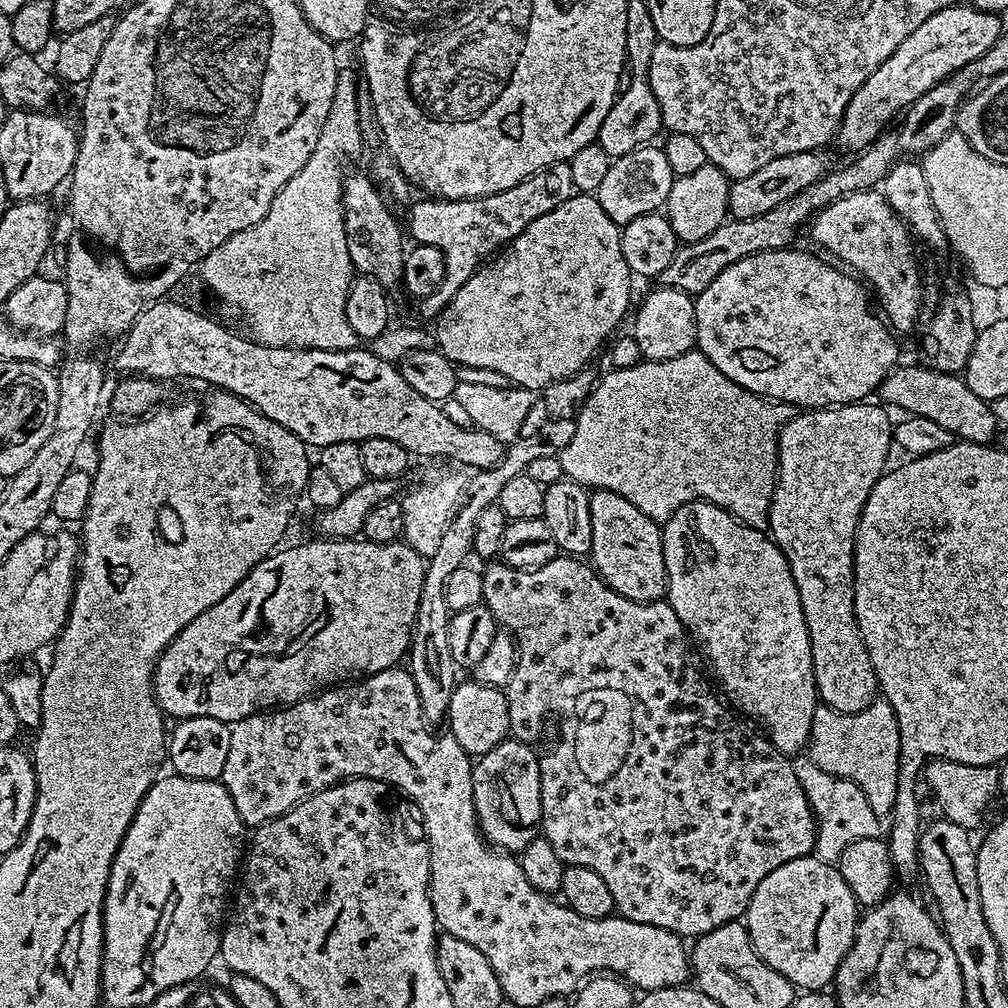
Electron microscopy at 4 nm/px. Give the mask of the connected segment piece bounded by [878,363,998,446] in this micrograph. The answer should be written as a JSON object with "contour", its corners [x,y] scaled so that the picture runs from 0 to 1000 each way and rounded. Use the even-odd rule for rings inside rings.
{"contour":[[[916,360],[896,361],[886,365],[885,370],[873,380],[871,393],[878,402],[886,401],[897,411],[923,415],[923,419],[931,419],[931,423],[942,427],[942,431],[952,438],[980,442],[987,438],[984,436],[988,433],[990,418],[984,410],[984,402],[970,395],[970,391],[958,383],[955,372],[932,369]]]}

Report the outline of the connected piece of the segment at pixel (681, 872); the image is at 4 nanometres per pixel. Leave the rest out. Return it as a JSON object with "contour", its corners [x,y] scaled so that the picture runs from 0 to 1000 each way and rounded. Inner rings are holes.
{"contour":[[[553,550],[536,563],[517,565],[516,575],[500,575],[500,579],[488,579],[488,575],[480,575],[478,585],[480,586],[479,602],[486,605],[486,609],[497,624],[505,623],[509,627],[505,628],[510,632],[514,644],[512,664],[502,680],[507,729],[520,738],[531,739],[532,733],[540,730],[542,726],[536,718],[536,710],[540,708],[540,704],[552,704],[552,700],[558,700],[558,706],[562,708],[562,720],[554,720],[556,735],[553,735],[550,740],[552,750],[548,752],[548,756],[544,756],[542,764],[536,764],[538,828],[544,832],[546,839],[550,839],[550,844],[554,847],[554,851],[558,851],[560,858],[589,863],[589,867],[593,867],[593,871],[601,875],[601,880],[611,896],[610,904],[614,908],[634,917],[665,923],[676,931],[699,929],[718,917],[733,914],[741,906],[742,896],[746,893],[748,883],[752,883],[756,871],[760,871],[764,863],[772,863],[772,859],[780,855],[788,855],[788,851],[801,849],[809,842],[812,813],[807,809],[804,796],[797,787],[791,768],[788,767],[786,778],[756,776],[740,784],[728,784],[728,786],[710,784],[710,782],[724,780],[724,776],[716,770],[710,778],[710,770],[706,770],[704,764],[708,760],[704,760],[702,754],[698,754],[698,746],[692,746],[696,736],[692,734],[690,718],[687,706],[683,704],[685,690],[687,690],[685,679],[690,679],[696,667],[694,663],[687,660],[687,655],[683,652],[684,628],[673,613],[673,609],[669,609],[667,600],[662,594],[650,595],[644,599],[629,597],[605,582],[586,559],[559,550]]]}

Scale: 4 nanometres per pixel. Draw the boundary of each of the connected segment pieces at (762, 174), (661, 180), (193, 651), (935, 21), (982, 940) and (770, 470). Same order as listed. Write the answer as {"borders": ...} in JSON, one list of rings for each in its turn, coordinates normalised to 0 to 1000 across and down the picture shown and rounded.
{"borders":[[[[821,149],[793,151],[768,157],[768,161],[760,161],[756,169],[748,169],[748,173],[740,177],[725,180],[722,188],[722,208],[725,217],[752,216],[760,212],[760,208],[768,208],[768,204],[780,200],[780,196],[788,196],[788,192],[796,192],[800,185],[808,185],[808,181],[812,181],[826,170],[826,167],[825,155]]],[[[640,145],[610,156],[605,169],[601,169],[597,185],[593,185],[589,193],[605,217],[618,224],[637,212],[655,210],[662,203],[668,178],[658,146]]],[[[316,534],[304,540],[294,540],[291,544],[279,543],[277,546],[256,558],[248,565],[248,569],[220,597],[216,597],[204,605],[171,634],[162,649],[155,656],[152,671],[152,683],[155,695],[160,705],[166,711],[173,710],[175,714],[188,711],[216,712],[223,716],[243,714],[246,710],[271,703],[295,698],[309,689],[324,685],[331,680],[348,676],[350,673],[360,673],[370,667],[378,667],[384,663],[394,662],[402,654],[409,637],[409,623],[413,620],[415,593],[419,589],[421,564],[423,556],[402,538],[391,540],[372,540],[360,534]]],[[[949,2],[946,6],[931,10],[859,77],[861,91],[852,91],[857,99],[877,99],[877,83],[885,79],[885,91],[881,91],[881,99],[877,99],[877,107],[886,114],[896,112],[907,100],[915,97],[928,83],[934,83],[944,72],[956,67],[962,62],[974,58],[978,50],[982,50],[992,38],[993,17],[986,12],[976,12],[964,7],[960,2]]],[[[929,812],[926,817],[918,816],[913,827],[912,864],[917,864],[917,873],[929,892],[928,904],[932,916],[942,935],[942,942],[983,940],[986,927],[978,919],[974,907],[974,887],[970,879],[968,858],[969,838],[964,837],[961,822],[950,819],[944,813]]],[[[693,347],[664,357],[637,356],[635,360],[625,363],[624,366],[607,365],[600,373],[596,372],[592,376],[591,384],[583,392],[583,397],[577,402],[575,410],[570,415],[569,435],[565,435],[565,438],[555,448],[554,453],[559,471],[563,475],[569,477],[570,480],[578,480],[583,486],[595,485],[598,488],[613,490],[621,494],[621,498],[633,502],[633,506],[637,506],[637,510],[641,510],[649,518],[664,516],[678,500],[699,496],[720,505],[727,514],[735,516],[737,520],[758,526],[762,524],[766,491],[770,485],[770,473],[774,466],[774,429],[778,426],[778,421],[786,417],[787,412],[786,402],[749,393],[744,387],[732,383],[732,379],[720,375],[720,371],[716,371],[716,367],[712,367],[712,363],[708,363],[708,359],[704,359],[704,355],[697,353]]]]}

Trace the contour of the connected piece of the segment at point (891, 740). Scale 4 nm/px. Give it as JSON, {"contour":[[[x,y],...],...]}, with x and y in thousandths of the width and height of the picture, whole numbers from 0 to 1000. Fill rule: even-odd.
{"contour":[[[870,692],[854,706],[832,706],[822,698],[811,697],[800,746],[806,751],[807,756],[821,769],[842,773],[843,776],[853,780],[856,788],[859,788],[859,792],[862,793],[864,803],[871,811],[877,812],[884,807],[889,791],[889,777],[895,765],[895,759],[893,759],[895,739],[889,709],[881,694]]]}

